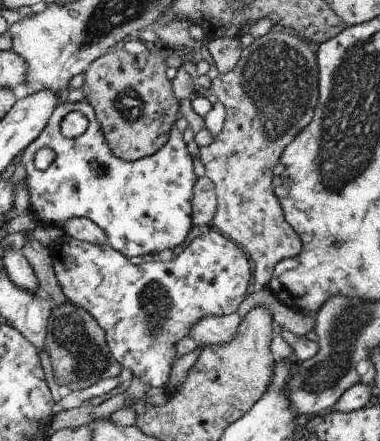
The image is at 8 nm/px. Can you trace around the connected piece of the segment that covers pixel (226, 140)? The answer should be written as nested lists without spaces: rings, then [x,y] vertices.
[[[285,29],[271,30],[242,47],[237,64],[231,70],[213,78],[207,91],[207,94],[216,96],[217,101],[225,109],[221,130],[213,142],[198,147],[198,157],[204,168],[204,176],[213,182],[216,194],[216,211],[210,227],[227,236],[231,242],[235,242],[253,262],[251,283],[258,287],[266,286],[277,262],[283,258],[293,258],[301,252],[299,237],[285,222],[281,206],[273,194],[271,178],[281,151],[309,124],[313,116],[318,101],[317,78],[315,52],[309,48],[307,41]]]

